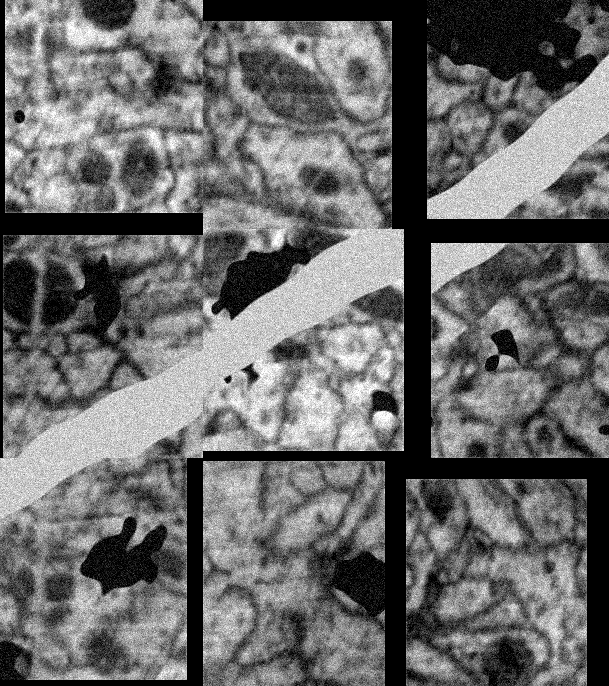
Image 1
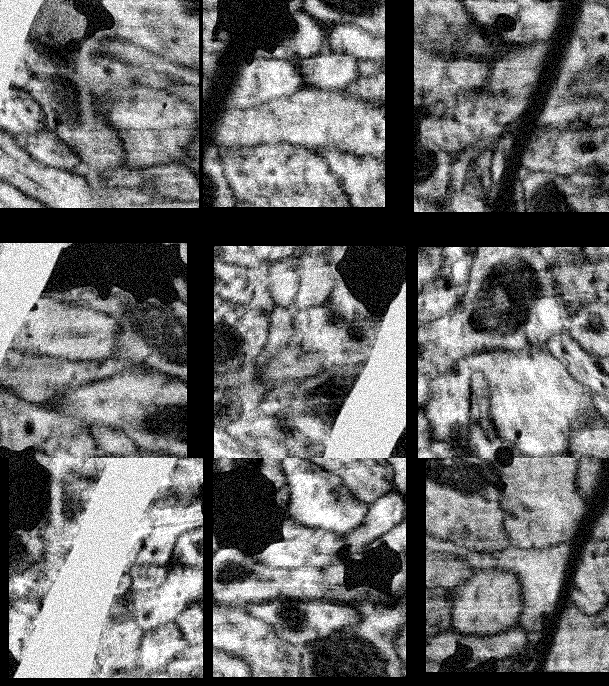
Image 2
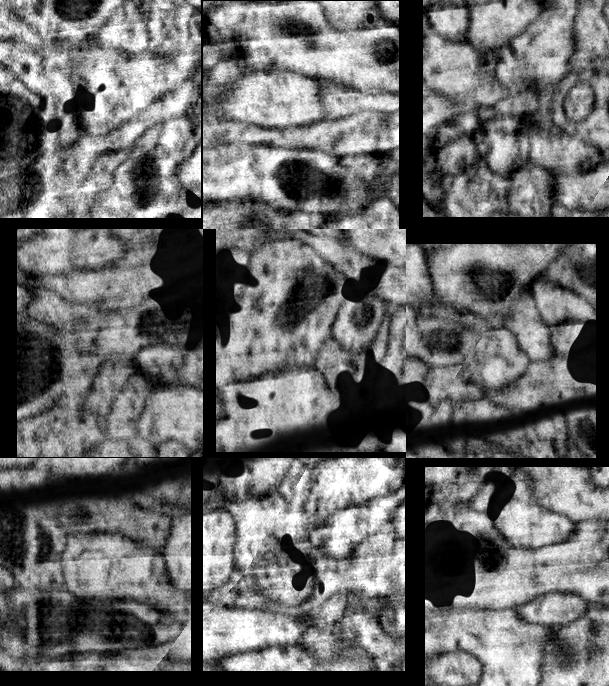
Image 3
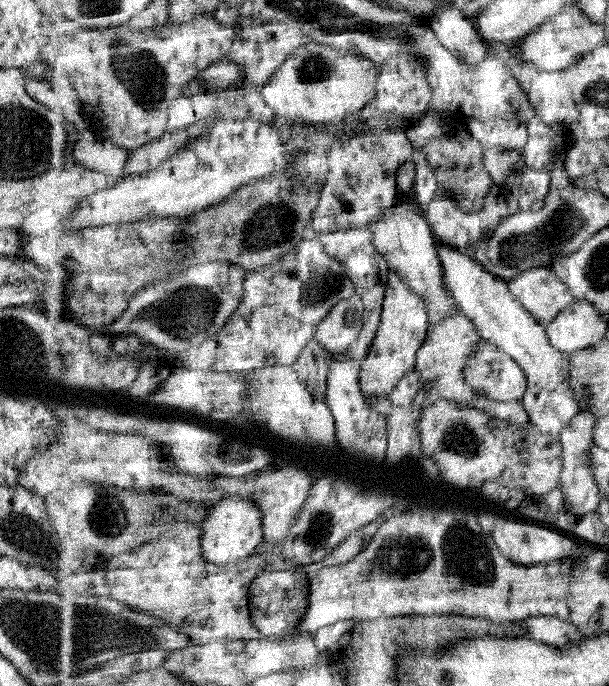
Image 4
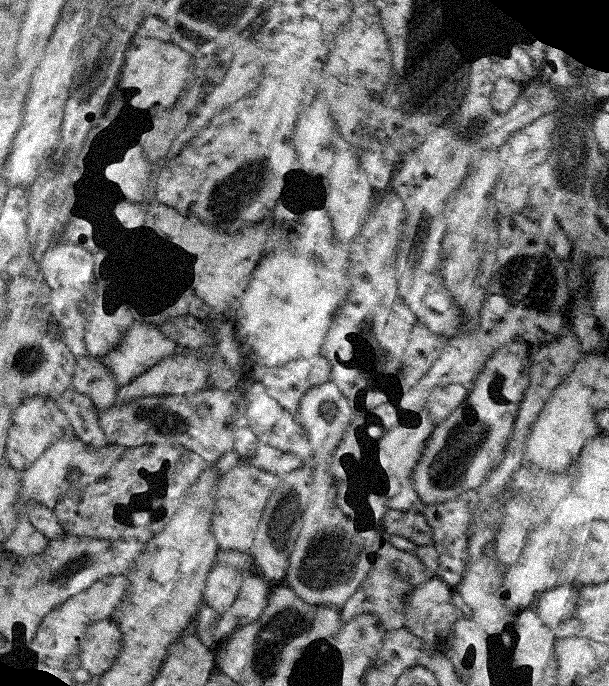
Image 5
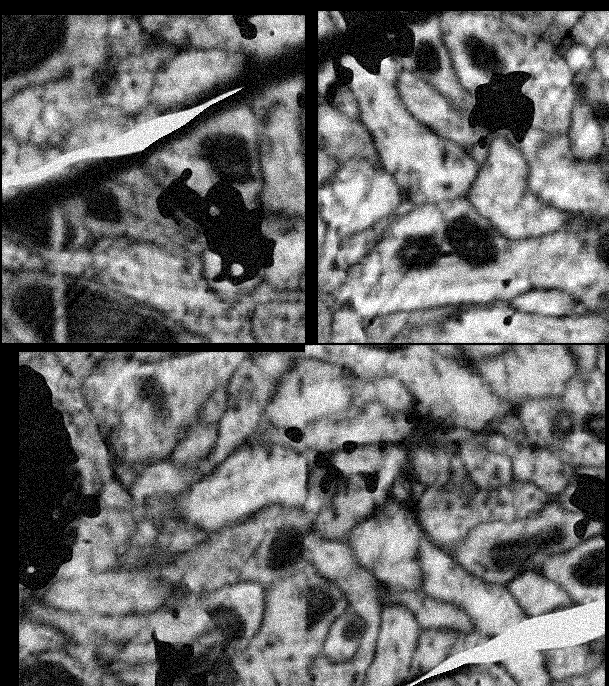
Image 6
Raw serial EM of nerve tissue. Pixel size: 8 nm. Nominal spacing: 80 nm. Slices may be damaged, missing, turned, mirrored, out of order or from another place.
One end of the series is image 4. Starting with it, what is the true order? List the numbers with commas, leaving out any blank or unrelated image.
4, 6, 3, 5, 2, 1

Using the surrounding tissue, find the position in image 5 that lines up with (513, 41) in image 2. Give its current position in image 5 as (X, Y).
(524, 604)

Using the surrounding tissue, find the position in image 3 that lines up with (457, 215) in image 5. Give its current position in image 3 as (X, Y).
(132, 289)

